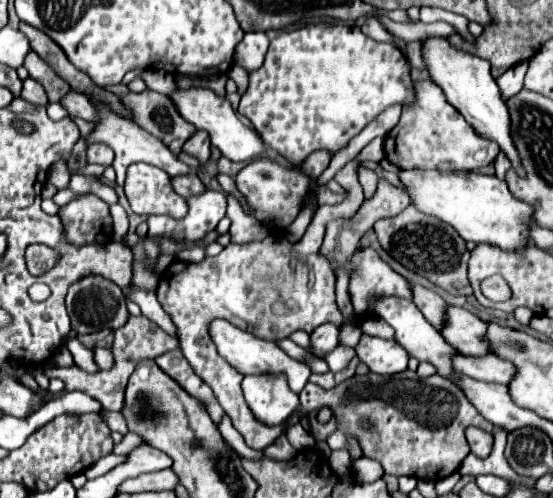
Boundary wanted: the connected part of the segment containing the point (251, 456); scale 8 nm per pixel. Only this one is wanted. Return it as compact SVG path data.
M223 416L221 422L219 422L218 429L221 432L225 441L239 456L245 456L247 460L261 460L265 454L263 452L255 452L251 448L247 448L245 440L239 436L239 432L233 427L231 418L229 416Z

